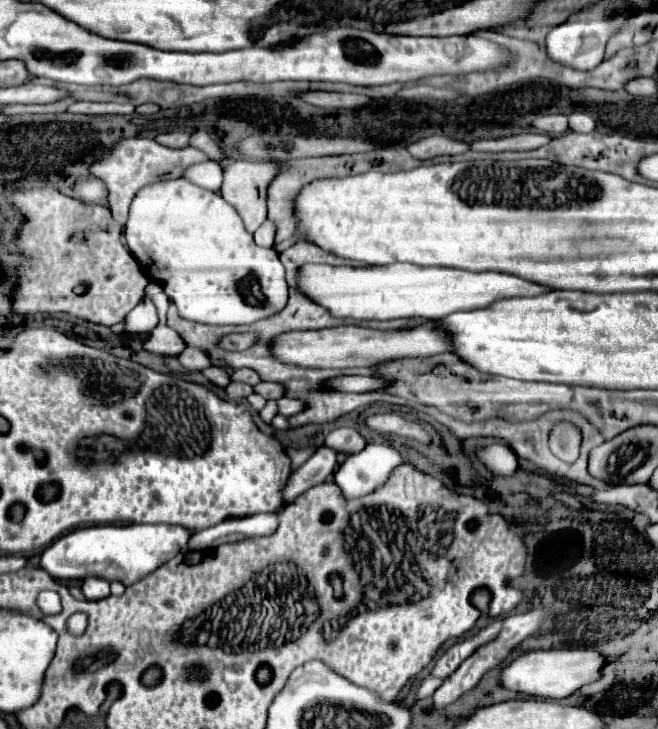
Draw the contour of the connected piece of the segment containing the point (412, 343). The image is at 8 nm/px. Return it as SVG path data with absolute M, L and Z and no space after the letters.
M428 322L420 328L408 332L376 332L358 326L338 326L324 330L308 332L284 332L270 342L270 354L290 366L300 368L358 368L358 366L376 366L386 360L400 358L404 354L412 356L432 356L448 352L448 340L438 328L438 322Z

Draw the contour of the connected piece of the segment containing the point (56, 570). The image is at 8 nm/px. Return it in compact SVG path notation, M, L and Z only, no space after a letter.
M170 524L78 528L48 546L40 558L40 566L58 580L82 580L86 576L98 576L104 580L118 580L128 586L166 564L166 560L178 552L186 552L192 536L194 532L190 528Z

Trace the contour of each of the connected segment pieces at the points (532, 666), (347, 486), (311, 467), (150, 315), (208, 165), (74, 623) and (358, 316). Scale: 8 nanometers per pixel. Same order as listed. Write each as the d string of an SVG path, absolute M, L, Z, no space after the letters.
M558 648L558 650L530 650L516 660L512 660L500 672L500 686L512 692L528 694L534 698L566 698L578 688L594 682L600 674L604 658L594 650L572 650L572 648Z
M368 444L360 454L348 456L334 474L346 498L360 498L382 486L388 474L402 464L400 452L386 444Z
M320 446L306 464L302 464L298 470L294 470L282 490L282 504L292 504L300 492L306 492L306 488L318 486L326 480L328 474L334 472L336 466L336 452Z
M142 300L136 308L132 308L126 316L124 334L150 334L158 326L156 306L150 300Z
M202 162L202 164L194 164L190 168L186 168L184 180L190 180L192 184L198 184L200 188L206 188L210 192L218 192L220 184L222 184L222 168L218 162Z
M75 613L67 621L67 630L75 635L79 636L84 633L87 627L87 615L84 613Z
M400 262L390 266L306 264L306 268L298 272L298 288L302 288L304 296L310 296L310 300L326 308L334 318L352 320L394 320L412 316L440 320L456 310L476 310L500 298L526 296L526 282L530 280L506 272L468 272Z

